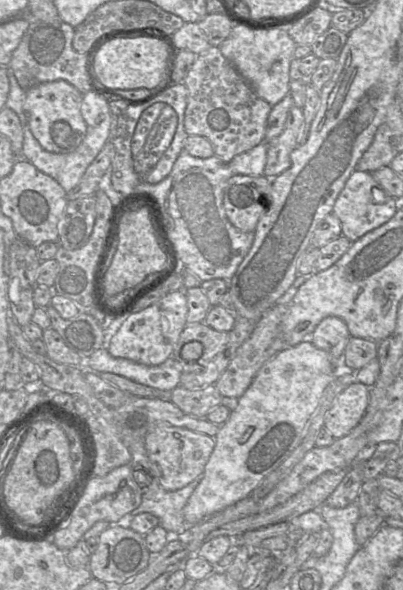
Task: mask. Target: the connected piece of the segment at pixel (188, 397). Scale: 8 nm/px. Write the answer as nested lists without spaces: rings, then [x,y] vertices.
[[[179,385],[170,392],[169,400],[187,415],[206,418],[212,409],[221,404],[222,396],[215,385],[199,390],[188,390]]]

